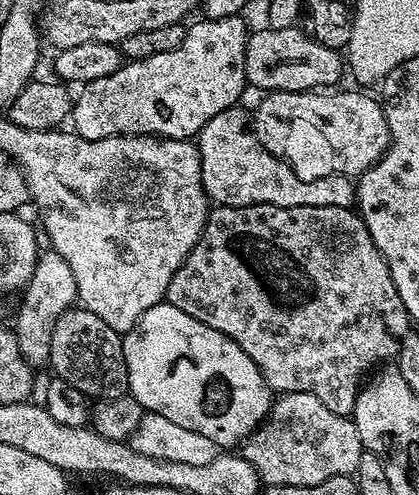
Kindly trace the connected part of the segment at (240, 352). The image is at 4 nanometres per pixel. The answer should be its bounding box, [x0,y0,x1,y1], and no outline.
[122,301,272,449]

